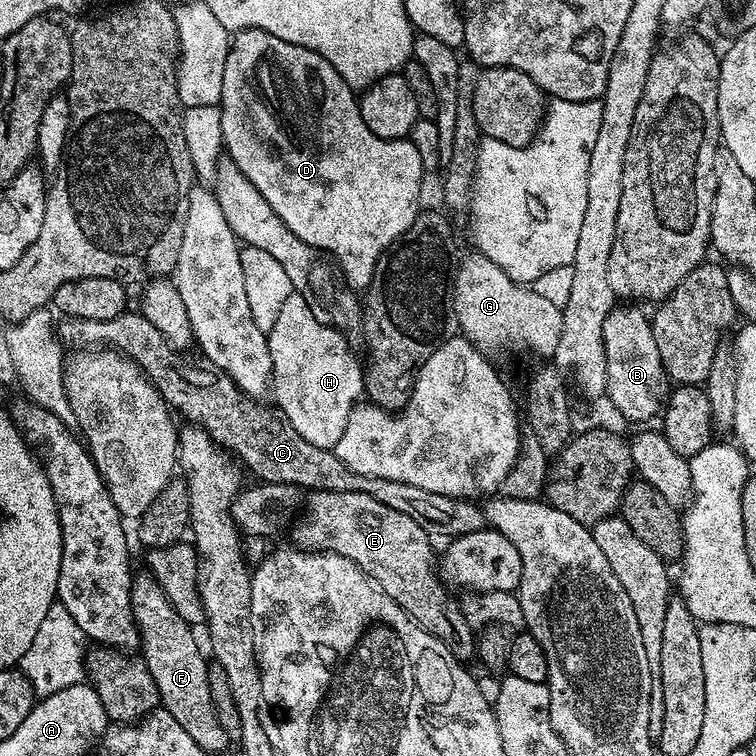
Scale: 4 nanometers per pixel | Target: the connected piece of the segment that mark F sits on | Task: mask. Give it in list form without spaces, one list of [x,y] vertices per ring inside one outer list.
[[[137,575],[132,581],[132,613],[140,631],[139,651],[150,670],[150,678],[154,678],[154,686],[158,686],[163,711],[174,714],[178,726],[182,726],[198,746],[210,754],[224,752],[230,747],[230,741],[222,722],[218,722],[214,698],[210,698],[209,661],[204,660],[204,652],[191,626],[180,617],[181,609],[168,600],[155,576],[143,575]]]

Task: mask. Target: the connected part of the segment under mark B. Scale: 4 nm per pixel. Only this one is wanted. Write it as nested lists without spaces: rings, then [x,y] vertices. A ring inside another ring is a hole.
[[[620,304],[604,320],[603,344],[607,354],[606,396],[628,420],[644,422],[663,409],[670,382],[658,351],[651,319],[634,304]]]

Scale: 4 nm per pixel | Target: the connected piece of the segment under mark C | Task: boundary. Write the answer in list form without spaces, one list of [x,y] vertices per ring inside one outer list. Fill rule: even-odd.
[[[125,310],[121,316],[115,316],[109,320],[74,320],[71,318],[61,319],[58,324],[58,336],[69,349],[72,350],[115,350],[124,353],[148,376],[148,381],[160,391],[160,396],[169,406],[169,409],[181,412],[185,421],[193,422],[210,433],[217,444],[227,448],[243,462],[243,465],[253,472],[257,481],[265,484],[294,484],[301,490],[315,490],[318,492],[361,492],[370,494],[382,502],[382,506],[390,506],[392,510],[402,510],[402,514],[410,514],[422,530],[428,532],[429,537],[448,536],[455,538],[465,536],[471,532],[485,531],[486,521],[483,507],[479,503],[468,498],[447,496],[446,494],[430,494],[430,490],[422,490],[422,486],[410,486],[410,482],[394,482],[390,478],[378,478],[366,474],[356,474],[336,457],[335,451],[319,448],[311,445],[302,438],[298,431],[294,430],[290,419],[283,410],[277,406],[263,408],[263,403],[257,402],[253,397],[246,395],[239,386],[218,366],[214,366],[209,360],[201,359],[200,364],[187,360],[187,355],[181,354],[172,348],[162,338],[158,326],[154,326],[139,311]]]

